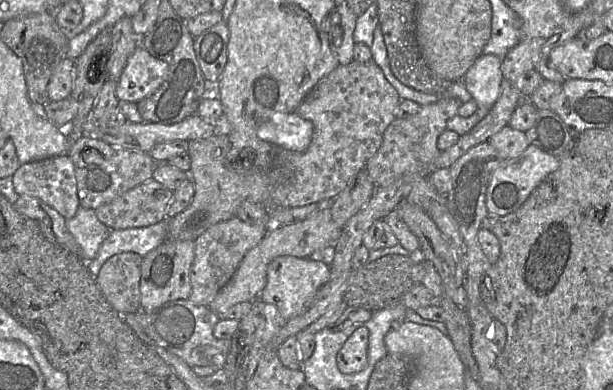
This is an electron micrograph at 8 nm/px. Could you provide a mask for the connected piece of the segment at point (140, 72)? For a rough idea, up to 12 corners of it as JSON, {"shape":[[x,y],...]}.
{"shape":[[141,45],[117,82],[118,100],[137,103],[155,92],[168,64]]}

